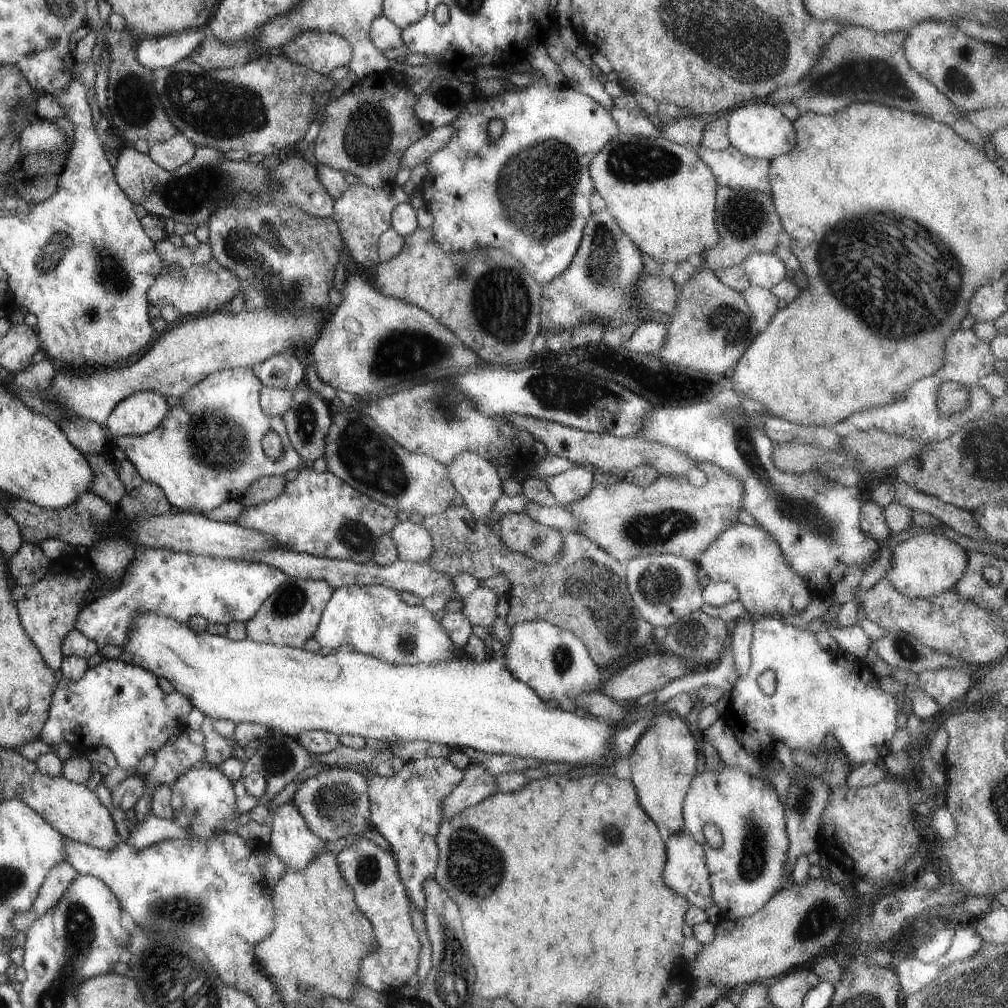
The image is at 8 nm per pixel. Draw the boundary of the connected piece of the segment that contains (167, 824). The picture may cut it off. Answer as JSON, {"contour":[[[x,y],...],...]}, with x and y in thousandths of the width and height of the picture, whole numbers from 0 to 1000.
{"contour":[[[148,808],[146,812],[139,812],[138,817],[128,824],[128,831],[122,836],[130,839],[134,845],[138,845],[138,843],[142,843],[150,837],[156,837],[160,833],[166,833],[166,831],[172,831],[172,833],[188,831],[189,833],[190,829],[188,827],[188,823],[180,821],[176,815]]]}

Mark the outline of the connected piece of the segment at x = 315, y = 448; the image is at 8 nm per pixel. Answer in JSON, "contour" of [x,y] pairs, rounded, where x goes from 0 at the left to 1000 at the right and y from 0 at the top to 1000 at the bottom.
{"contour":[[[303,378],[292,386],[287,407],[278,414],[287,440],[301,458],[312,458],[320,452],[328,414],[322,397],[307,386]]]}

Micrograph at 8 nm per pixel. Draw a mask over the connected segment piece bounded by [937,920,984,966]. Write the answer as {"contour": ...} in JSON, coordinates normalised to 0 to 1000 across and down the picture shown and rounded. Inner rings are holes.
{"contour":[[[956,913],[950,914],[947,920],[945,933],[941,936],[939,942],[930,951],[934,958],[943,956],[947,953],[957,952],[965,948],[976,933],[963,921],[956,916]]]}

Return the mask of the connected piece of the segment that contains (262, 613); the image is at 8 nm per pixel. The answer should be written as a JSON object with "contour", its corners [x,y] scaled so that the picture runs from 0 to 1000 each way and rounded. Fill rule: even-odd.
{"contour":[[[285,572],[285,575],[275,581],[273,585],[260,597],[255,607],[242,617],[245,635],[256,638],[269,638],[280,642],[301,644],[301,640],[311,631],[323,597],[328,593],[330,585],[320,575],[307,575]]]}

